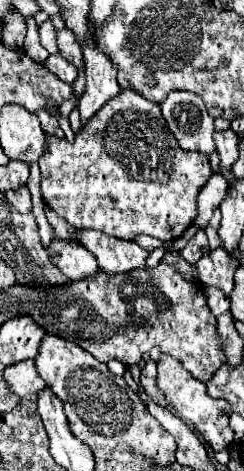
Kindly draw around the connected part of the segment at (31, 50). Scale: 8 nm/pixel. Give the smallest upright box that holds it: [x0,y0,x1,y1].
[23,16,49,62]

